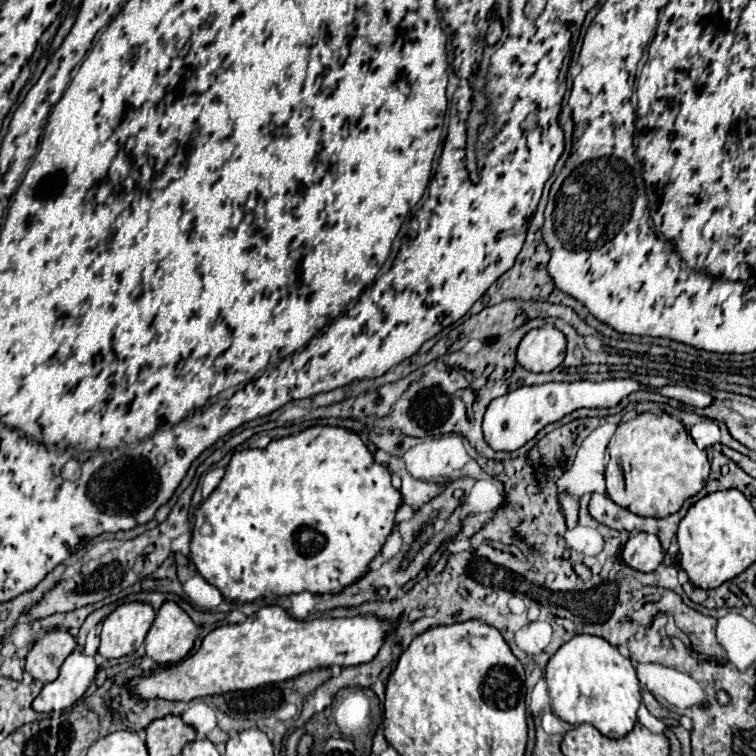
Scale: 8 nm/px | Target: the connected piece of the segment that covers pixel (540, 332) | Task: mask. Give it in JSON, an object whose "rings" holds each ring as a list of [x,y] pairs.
{"rings":[[[555,326],[533,328],[517,348],[517,362],[529,372],[551,372],[563,362],[565,346],[565,336]]]}

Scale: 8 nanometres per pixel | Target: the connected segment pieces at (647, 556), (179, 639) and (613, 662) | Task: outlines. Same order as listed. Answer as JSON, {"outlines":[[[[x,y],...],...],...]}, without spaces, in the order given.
{"outlines":[[[[639,532],[627,540],[621,556],[631,568],[641,572],[653,572],[663,562],[665,552],[657,536]]],[[[165,602],[145,638],[147,656],[161,666],[177,664],[193,650],[197,626],[175,602]]],[[[577,634],[567,644],[563,644],[555,656],[547,664],[547,686],[551,694],[551,710],[569,724],[591,724],[607,738],[623,738],[627,732],[633,730],[637,722],[637,710],[641,706],[641,686],[635,674],[635,668],[629,658],[621,656],[615,646],[599,636]]]]}

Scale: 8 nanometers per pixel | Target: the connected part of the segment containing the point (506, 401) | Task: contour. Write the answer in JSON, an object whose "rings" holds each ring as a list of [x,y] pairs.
{"rings":[[[581,380],[581,382],[547,382],[547,384],[539,384],[539,386],[523,386],[517,388],[513,392],[507,392],[499,398],[495,398],[483,418],[483,434],[485,434],[485,442],[493,448],[493,450],[501,450],[501,452],[511,452],[521,448],[523,444],[527,444],[539,430],[543,430],[547,424],[561,420],[565,414],[577,410],[577,408],[613,408],[617,406],[623,398],[627,398],[633,392],[639,390],[651,390],[657,392],[661,396],[679,400],[683,404],[689,406],[697,406],[697,408],[705,408],[713,404],[713,396],[687,388],[687,386],[661,386],[661,388],[653,388],[653,386],[645,386],[637,380],[603,380],[603,382],[589,382],[589,380]]]}

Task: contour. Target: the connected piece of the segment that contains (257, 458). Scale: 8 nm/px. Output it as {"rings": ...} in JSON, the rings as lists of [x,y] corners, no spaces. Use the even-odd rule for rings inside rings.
{"rings":[[[311,426],[299,434],[285,436],[281,440],[273,440],[263,450],[248,448],[233,454],[221,484],[213,490],[213,494],[207,500],[203,500],[203,504],[195,512],[195,528],[193,528],[193,538],[191,538],[191,560],[197,568],[197,572],[209,584],[213,584],[225,596],[225,600],[251,602],[251,600],[263,598],[267,594],[289,596],[289,594],[297,594],[303,590],[317,592],[317,594],[339,592],[345,586],[349,586],[351,582],[359,580],[367,572],[369,562],[381,552],[385,538],[391,534],[391,530],[395,526],[393,518],[395,518],[395,512],[399,506],[401,506],[401,494],[391,486],[391,474],[389,474],[387,466],[375,462],[373,452],[367,448],[367,444],[355,432],[349,432],[349,430],[337,428],[337,426]],[[205,522],[211,526],[209,536],[203,536],[199,532],[199,528]]]}

